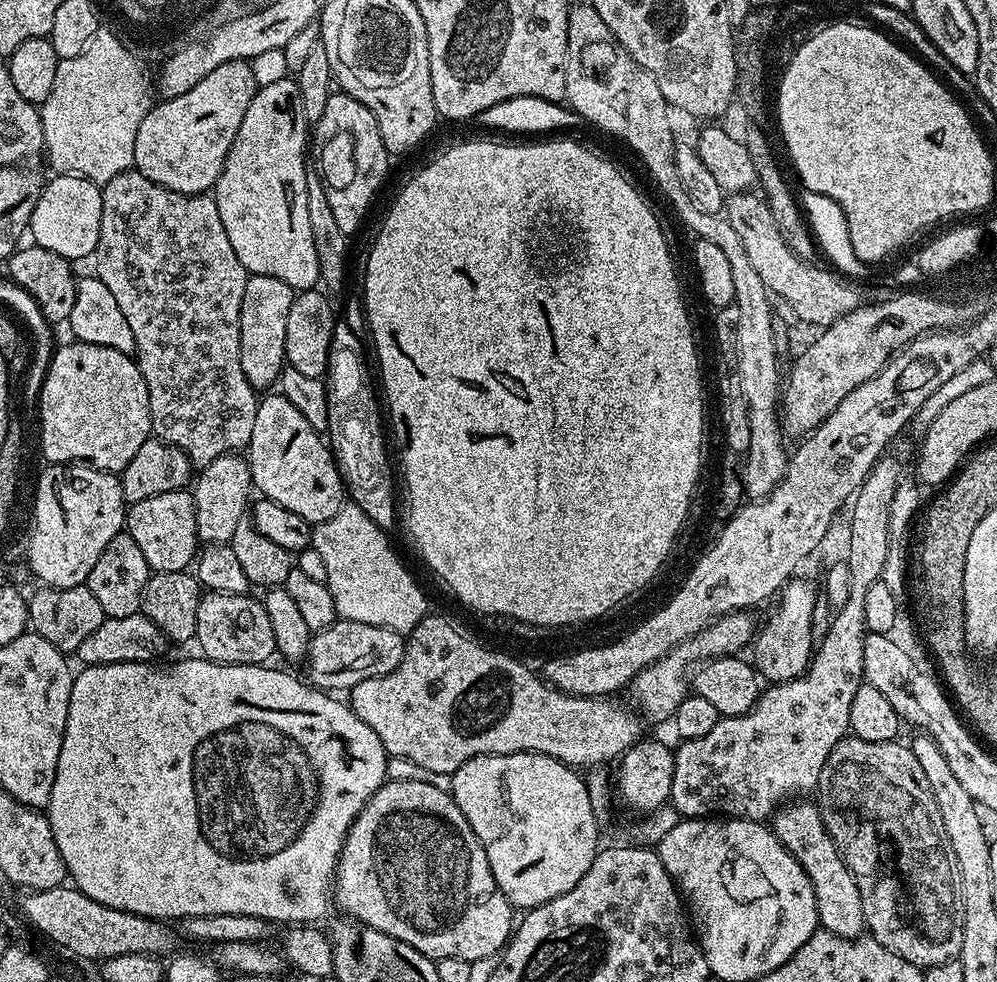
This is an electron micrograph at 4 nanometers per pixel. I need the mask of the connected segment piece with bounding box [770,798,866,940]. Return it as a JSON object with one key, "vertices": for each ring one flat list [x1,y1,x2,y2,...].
{"vertices":[[796,798,791,802,781,803,770,817,770,827,778,842,782,842,782,846,790,850,802,870,806,870,810,886,814,886,819,927,830,934,851,940,861,935,866,928,862,914,862,894,858,894,852,872,822,822,819,807,813,801,811,804,808,798]]}

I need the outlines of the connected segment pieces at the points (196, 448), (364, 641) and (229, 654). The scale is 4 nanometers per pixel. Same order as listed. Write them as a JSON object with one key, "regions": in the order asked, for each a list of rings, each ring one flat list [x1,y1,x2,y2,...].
{"regions":[[[125,170,102,188,102,226,98,246,94,253,96,272,100,275,103,291,114,294,114,302,122,310,126,322,136,339,135,355,138,357,140,373,148,387,148,401,152,411,152,436,157,440,182,450,197,469,203,470,216,458,239,453,247,449,250,434,254,434,254,414,258,403,257,389,246,378,240,361,240,307,244,297,244,287,250,273,238,262,238,254,234,254,234,246,230,246,230,238,226,238,226,226,222,226,222,218,218,218,218,206,211,195,201,194,187,196,181,192,166,190,150,178,146,178,135,170]],[[337,618,331,626,315,633,308,643,307,679,321,690,350,690,366,678,385,676,395,670,404,655,404,646,401,633,382,626,370,626,366,622]],[[205,591,200,597,198,622,194,644,201,648,203,659,216,664,259,664,263,665,271,656,277,655,276,635,270,626,270,618,264,609,263,599,252,597,252,594,230,594,229,592]]]}

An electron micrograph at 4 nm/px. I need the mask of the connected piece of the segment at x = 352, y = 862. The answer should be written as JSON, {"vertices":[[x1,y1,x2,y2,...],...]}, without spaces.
{"vertices":[[385,779,380,789,366,802,366,806,356,816,356,821,350,826,350,830,344,839,344,845,340,851,340,860,336,864,334,877,334,904,341,908,345,917,351,918,357,924,365,924,382,934,390,934,390,938,398,938,398,942,406,942,406,946,414,946,423,956,437,961,442,958,462,958,463,960,477,960,487,956,496,956,508,943,514,931,514,909,509,900,498,890,494,882,494,874,490,874,490,864,486,862,486,850,478,842,474,830,470,830,470,822,458,810,451,795,444,792,436,784,427,784,424,780,392,780]]}

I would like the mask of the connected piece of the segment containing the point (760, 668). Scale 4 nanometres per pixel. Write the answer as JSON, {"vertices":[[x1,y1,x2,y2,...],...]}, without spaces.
{"vertices":[[793,578,783,589,784,600,775,601,776,609,768,616,764,629,759,629,754,640,756,660,754,667,765,681,772,684,784,684,788,680,796,680,808,670,812,663,814,636,812,640,812,604,808,601,808,591,812,584,808,580]]}

